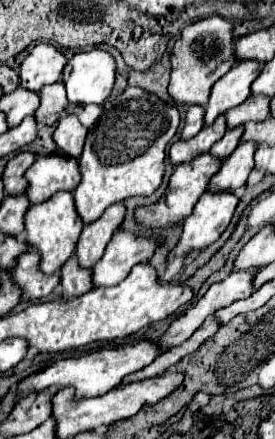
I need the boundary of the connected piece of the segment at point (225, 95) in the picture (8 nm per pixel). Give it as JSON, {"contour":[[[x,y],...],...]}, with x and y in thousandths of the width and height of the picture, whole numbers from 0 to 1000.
{"contour":[[[884,137],[862,141],[811,178],[796,178],[767,205],[767,223],[745,246],[745,287],[775,282],[789,264],[818,260],[825,251],[884,237],[913,219],[913,191],[942,173],[942,164],[942,137]]]}

